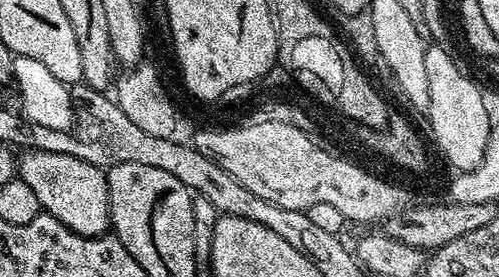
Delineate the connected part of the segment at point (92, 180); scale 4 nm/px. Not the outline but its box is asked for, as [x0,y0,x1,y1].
[19,149,110,238]

